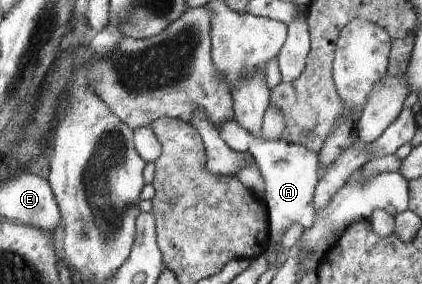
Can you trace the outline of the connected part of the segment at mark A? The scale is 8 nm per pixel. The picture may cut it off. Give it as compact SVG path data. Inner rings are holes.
M235 118L226 120L220 126L222 140L236 152L250 152L259 166L264 182L264 205L267 207L269 242L280 242L290 224L300 224L302 228L310 228L316 220L314 212L314 190L318 184L320 167L318 154L308 150L306 146L292 145L287 142L270 142L260 140L248 134Z

